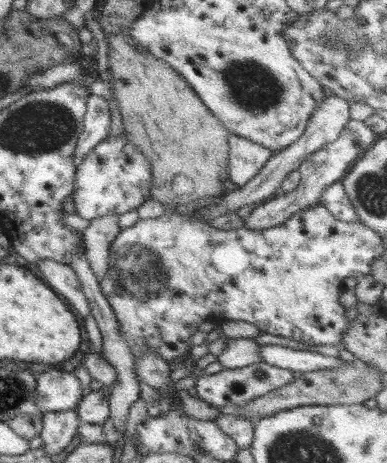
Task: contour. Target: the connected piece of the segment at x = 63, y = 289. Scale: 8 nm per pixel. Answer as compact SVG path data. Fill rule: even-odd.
M43 258L43 260L39 260L38 266L44 274L48 286L57 295L64 296L78 316L83 316L83 318L90 316L91 304L84 294L80 279L70 265Z

